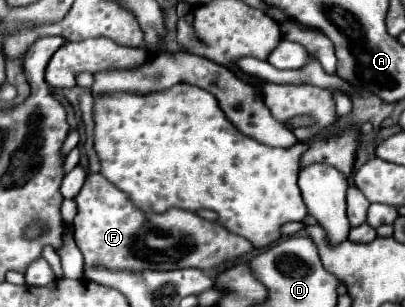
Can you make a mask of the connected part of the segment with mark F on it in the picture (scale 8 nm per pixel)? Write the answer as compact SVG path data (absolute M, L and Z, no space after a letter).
M90 173L86 177L84 187L76 195L76 205L78 205L78 215L74 219L74 239L84 255L84 265L104 265L112 269L126 269L126 271L144 271L144 269L184 269L184 267L196 267L202 271L208 271L212 267L218 267L226 261L234 261L236 257L252 251L252 243L248 239L228 231L220 223L200 219L196 213L186 211L186 209L168 209L164 213L144 213L134 203L130 197L120 191L116 185L112 185L104 175L100 173Z

